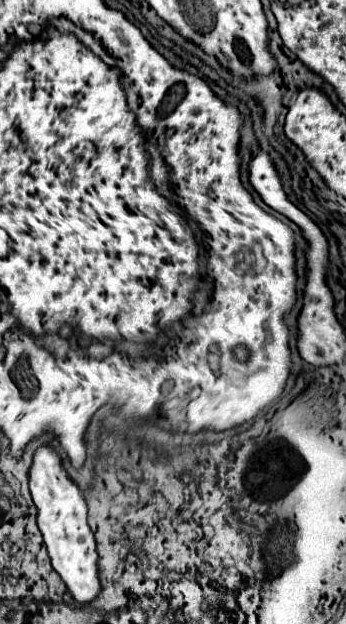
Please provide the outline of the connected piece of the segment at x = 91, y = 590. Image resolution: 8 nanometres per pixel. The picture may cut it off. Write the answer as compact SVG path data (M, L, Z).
M43 445L33 455L33 465L29 471L29 489L31 497L39 509L37 521L43 533L51 563L55 571L65 581L69 593L79 603L89 603L101 591L99 573L97 573L97 551L95 539L87 525L87 503L79 485L71 479L67 469L63 467L63 459L51 445Z

